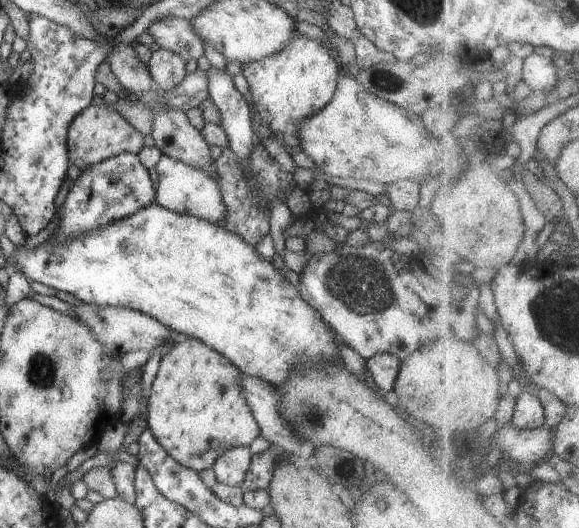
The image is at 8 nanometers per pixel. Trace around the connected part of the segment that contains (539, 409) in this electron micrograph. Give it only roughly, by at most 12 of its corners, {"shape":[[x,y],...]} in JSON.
{"shape":[[523,391],[514,424],[525,430],[548,425],[539,395]]}

